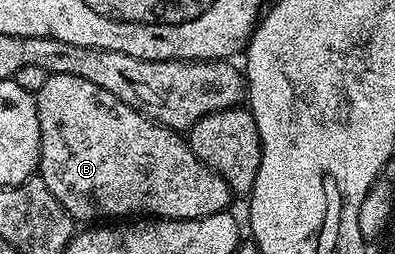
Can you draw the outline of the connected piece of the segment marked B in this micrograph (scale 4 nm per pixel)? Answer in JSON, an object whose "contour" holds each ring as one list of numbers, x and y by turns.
{"contour":[[49,75,36,100,40,119,38,173,48,191,56,195,75,222,98,223,103,219,130,219,135,215,183,221,224,213,231,208,228,183,190,150,181,132,155,125,140,111,132,111,128,103,120,103,116,95,96,87,96,83,88,83,88,79,79,79,77,75]]}

